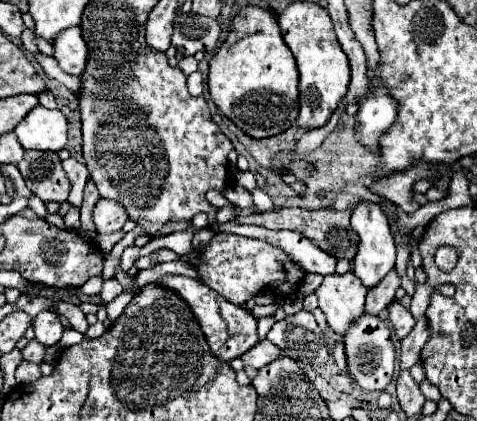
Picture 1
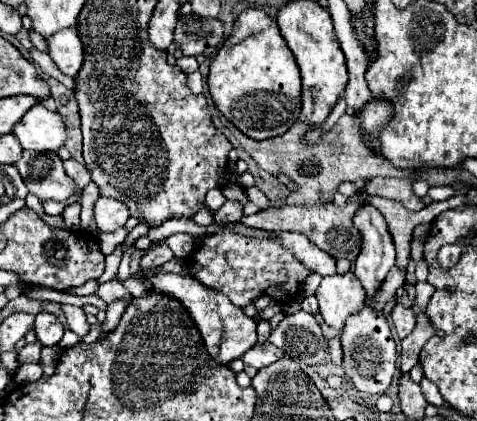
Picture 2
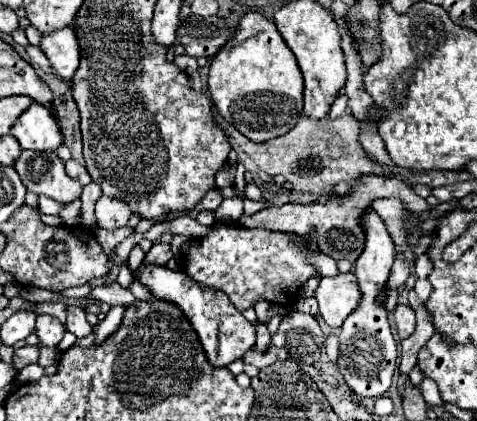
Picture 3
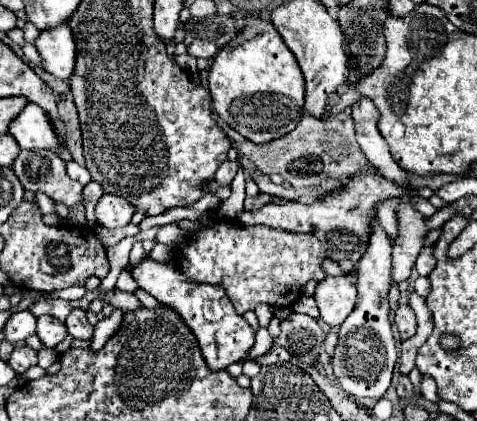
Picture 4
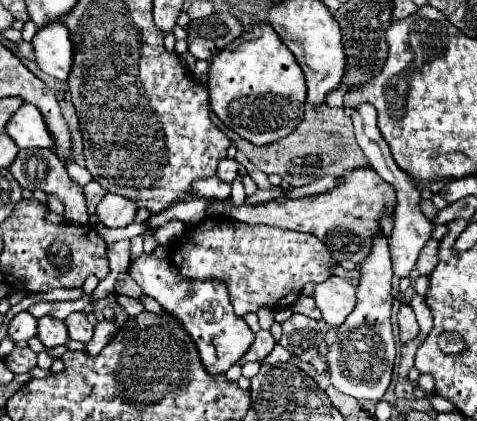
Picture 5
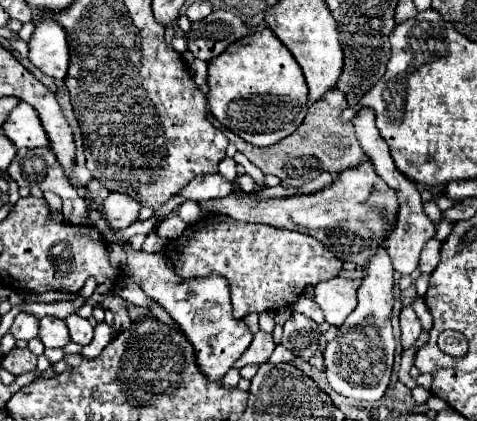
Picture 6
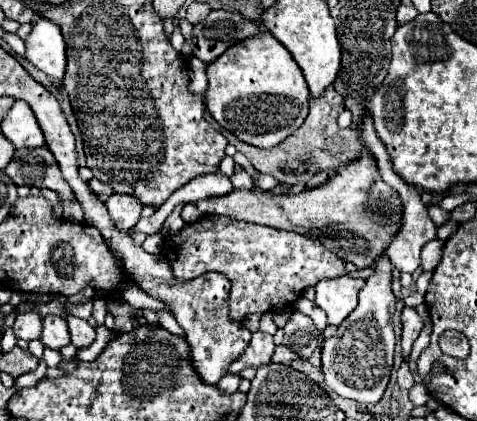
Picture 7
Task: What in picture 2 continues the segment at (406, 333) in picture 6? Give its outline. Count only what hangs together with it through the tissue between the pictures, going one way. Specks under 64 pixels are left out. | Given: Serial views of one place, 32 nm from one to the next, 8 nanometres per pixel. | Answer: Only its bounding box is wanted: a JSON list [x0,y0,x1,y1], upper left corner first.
[390,304,416,338]

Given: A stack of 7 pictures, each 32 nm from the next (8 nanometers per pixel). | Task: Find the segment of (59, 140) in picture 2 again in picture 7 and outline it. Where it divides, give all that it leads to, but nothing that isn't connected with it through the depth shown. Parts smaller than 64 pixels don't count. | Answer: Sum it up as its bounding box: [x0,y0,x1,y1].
[2,100,46,148]

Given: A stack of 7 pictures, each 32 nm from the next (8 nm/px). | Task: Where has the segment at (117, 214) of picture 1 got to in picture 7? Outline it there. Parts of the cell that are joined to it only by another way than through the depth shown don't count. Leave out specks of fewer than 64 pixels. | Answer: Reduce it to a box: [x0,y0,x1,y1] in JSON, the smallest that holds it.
[104,194,142,230]

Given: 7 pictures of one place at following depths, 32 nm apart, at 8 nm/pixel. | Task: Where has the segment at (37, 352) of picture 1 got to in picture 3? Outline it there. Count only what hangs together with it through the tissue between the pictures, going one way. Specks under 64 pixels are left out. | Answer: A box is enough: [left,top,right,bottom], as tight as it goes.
[14,346,40,370]

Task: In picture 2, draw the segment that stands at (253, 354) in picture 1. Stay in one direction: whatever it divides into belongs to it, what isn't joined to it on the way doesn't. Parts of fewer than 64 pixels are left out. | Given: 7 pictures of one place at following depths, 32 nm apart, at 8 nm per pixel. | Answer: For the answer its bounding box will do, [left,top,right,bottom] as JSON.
[242,342,284,368]

